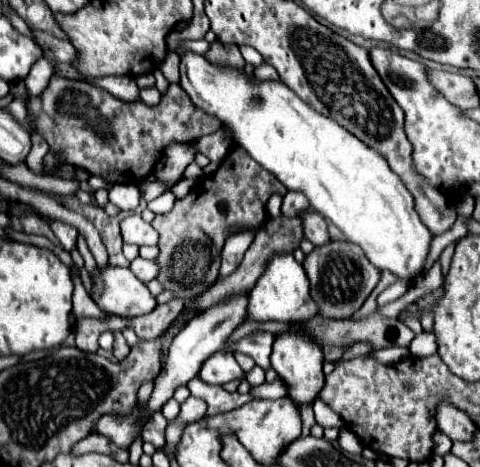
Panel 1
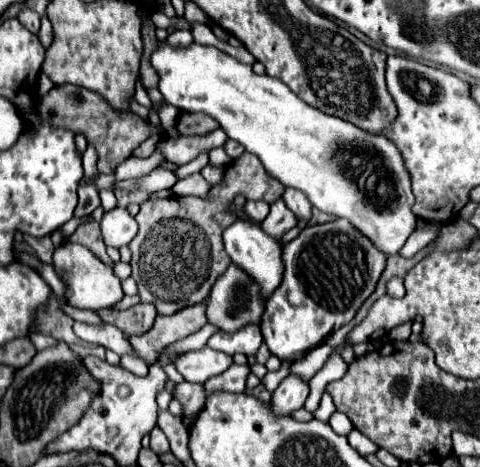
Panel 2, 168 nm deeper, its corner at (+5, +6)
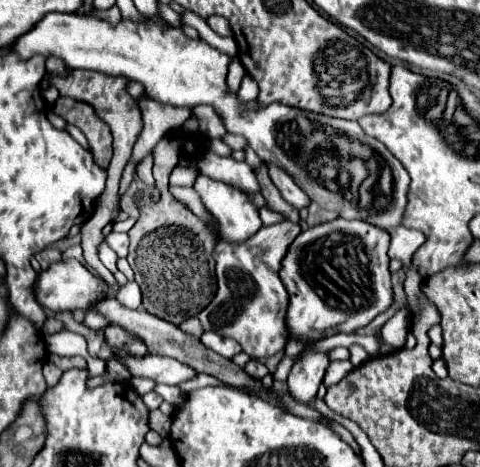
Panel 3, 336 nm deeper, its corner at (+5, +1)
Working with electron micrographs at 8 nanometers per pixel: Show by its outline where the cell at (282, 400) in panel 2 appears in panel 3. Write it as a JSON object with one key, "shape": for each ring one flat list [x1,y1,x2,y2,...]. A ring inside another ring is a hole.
{"shape":[[309,353,301,361,297,361,287,379,289,395,297,403,309,405,317,395,317,389,323,381,327,365,329,365,329,359,325,357,325,353]]}

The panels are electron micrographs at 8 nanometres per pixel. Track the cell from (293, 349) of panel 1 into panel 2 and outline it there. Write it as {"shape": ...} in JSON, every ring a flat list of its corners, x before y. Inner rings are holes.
{"shape":[[335,218,333,222,303,228,295,240,283,246,281,258,285,266,283,280,277,292,267,300,261,332,271,354,295,362,305,356,305,352,325,342,335,328,353,320,361,304,373,294,385,270,387,254,349,220]]}

